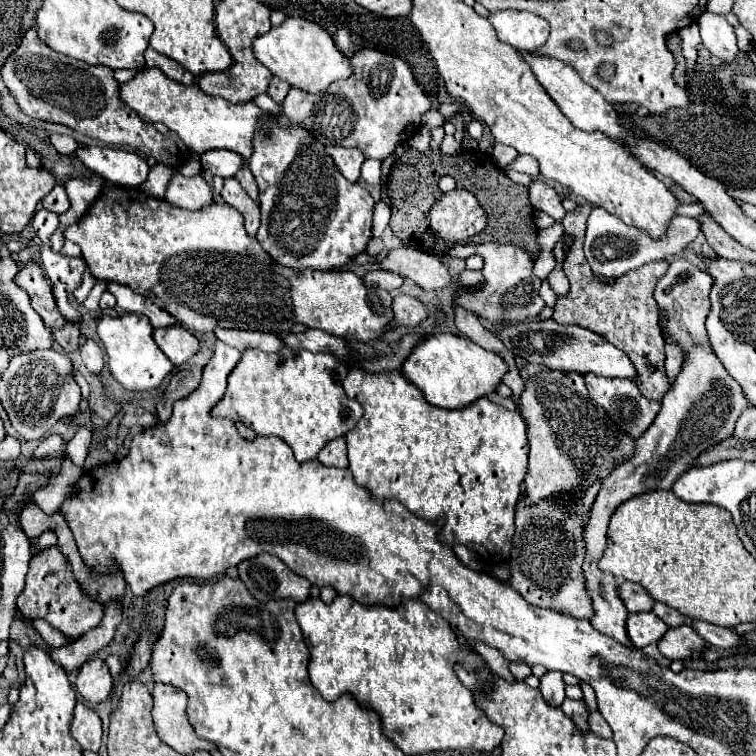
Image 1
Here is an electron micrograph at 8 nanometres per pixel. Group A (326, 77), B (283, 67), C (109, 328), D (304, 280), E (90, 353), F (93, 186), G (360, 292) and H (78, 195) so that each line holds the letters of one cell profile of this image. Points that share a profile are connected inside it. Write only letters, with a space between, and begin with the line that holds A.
A B
C
D G
E
F H

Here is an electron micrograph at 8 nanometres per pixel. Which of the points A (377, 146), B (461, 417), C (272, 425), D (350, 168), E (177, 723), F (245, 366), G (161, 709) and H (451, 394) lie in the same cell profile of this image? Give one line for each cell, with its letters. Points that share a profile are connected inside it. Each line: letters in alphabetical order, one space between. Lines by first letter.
A
B
C F
D
E G
H

